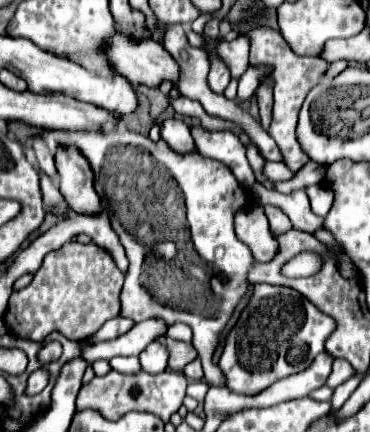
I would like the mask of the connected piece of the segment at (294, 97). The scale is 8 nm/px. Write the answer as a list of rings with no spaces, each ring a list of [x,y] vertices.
[[[253,28],[249,34],[251,38],[251,64],[271,64],[273,72],[271,78],[275,80],[275,104],[273,104],[273,118],[271,118],[271,126],[269,126],[269,136],[277,142],[281,156],[283,156],[283,164],[287,164],[293,172],[297,172],[305,162],[307,156],[303,156],[303,150],[299,148],[299,142],[295,140],[295,120],[299,114],[299,108],[307,96],[307,92],[319,84],[321,74],[327,70],[327,62],[323,62],[321,58],[315,56],[297,56],[289,44],[283,40],[281,32],[275,32],[271,28]]]

